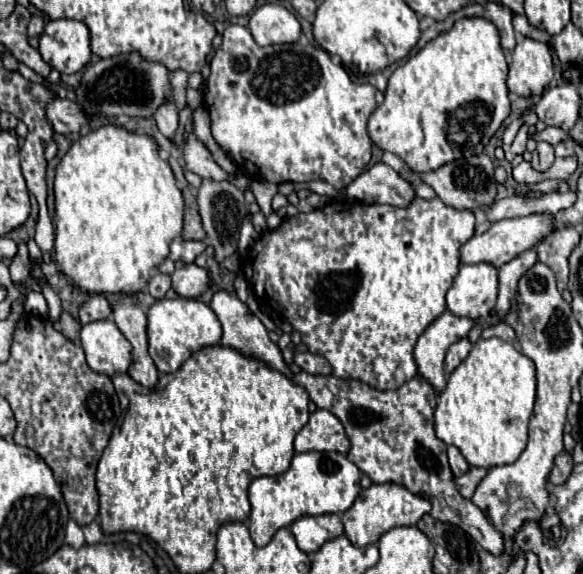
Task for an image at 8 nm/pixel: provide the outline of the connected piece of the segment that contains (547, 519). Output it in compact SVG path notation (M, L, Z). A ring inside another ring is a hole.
M546 513L546 515L541 519L541 523L539 524L541 529L549 529L553 526L559 526L562 531L562 535L564 537L567 535L567 531L562 525L560 518L556 513Z

